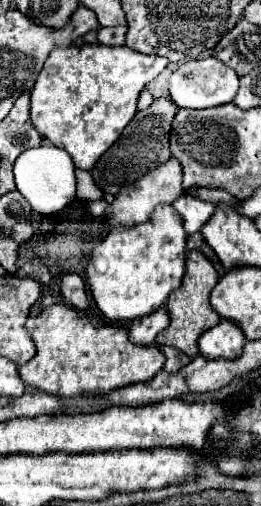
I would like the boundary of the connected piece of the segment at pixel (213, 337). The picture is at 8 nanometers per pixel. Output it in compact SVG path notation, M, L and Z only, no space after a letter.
M221 320L217 326L203 332L203 336L199 338L199 352L209 360L233 360L235 356L239 356L239 352L243 352L243 344L245 336L241 328L231 320Z

